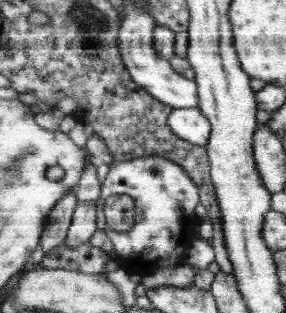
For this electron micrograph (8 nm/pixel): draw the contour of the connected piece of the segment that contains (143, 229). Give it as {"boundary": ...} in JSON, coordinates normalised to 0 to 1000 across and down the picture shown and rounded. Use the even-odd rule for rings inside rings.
{"boundary":[[[510,498],[472,518],[395,518],[353,588],[339,645],[339,722],[392,770],[420,853],[476,869],[490,885],[531,879],[559,863],[608,866],[636,840],[650,792],[685,767],[692,735],[671,728],[685,709],[678,671],[699,652],[692,594],[664,556],[601,508],[563,498]],[[441,620],[479,645],[479,716],[444,744],[388,735],[371,712],[360,658],[381,629]]]}

